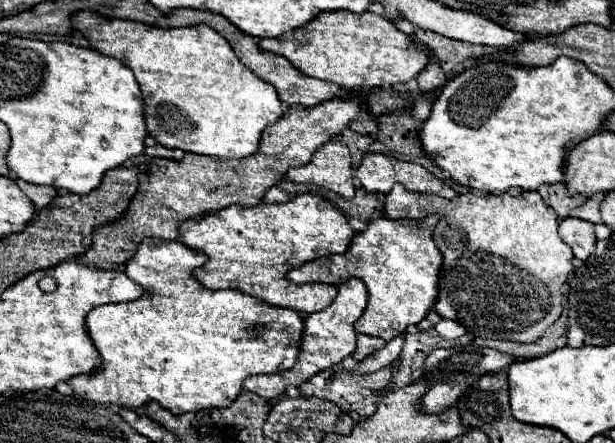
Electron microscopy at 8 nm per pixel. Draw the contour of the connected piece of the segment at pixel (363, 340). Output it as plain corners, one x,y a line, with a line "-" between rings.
359,334
357,336
357,350
353,354
355,362
361,362
363,358
367,358
369,354
373,354
375,350
381,350
387,342
383,338
375,338
375,336
367,336
367,334

